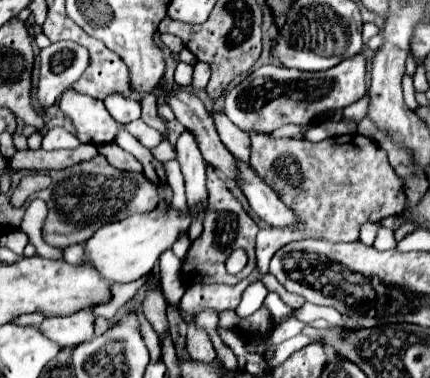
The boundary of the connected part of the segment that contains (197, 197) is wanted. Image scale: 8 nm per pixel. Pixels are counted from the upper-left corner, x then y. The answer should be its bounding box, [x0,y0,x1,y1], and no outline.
[176,130,208,208]

